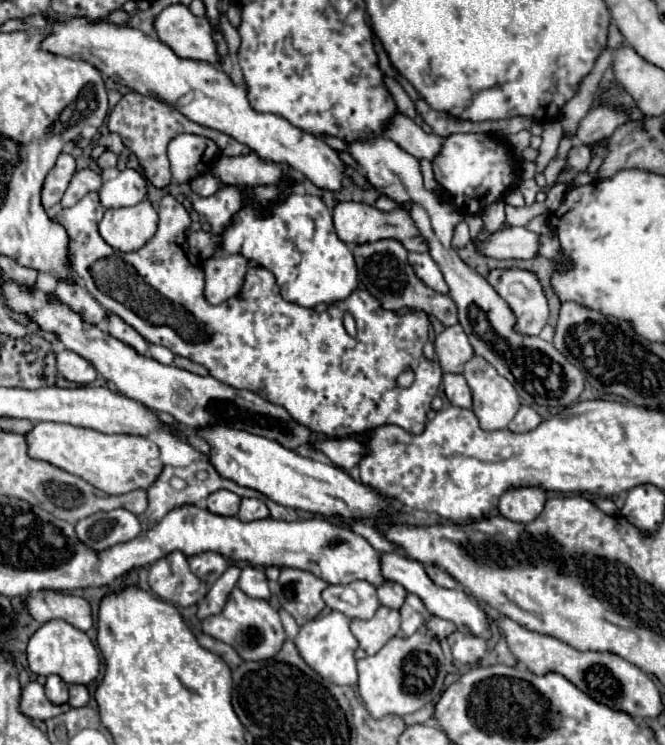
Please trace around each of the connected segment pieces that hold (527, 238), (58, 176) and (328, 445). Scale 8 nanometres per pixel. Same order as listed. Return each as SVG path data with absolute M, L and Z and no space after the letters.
M508 227L496 233L484 231L478 249L494 259L536 259L540 251L540 235L526 227Z
M62 153L56 161L56 165L52 167L52 171L46 175L44 179L44 187L42 187L42 205L44 209L52 209L54 205L60 203L72 175L76 171L76 161L72 155Z
M346 437L346 439L324 439L316 441L314 449L322 451L328 459L332 459L338 467L350 471L360 463L360 459L368 453L366 445L362 445L358 439Z

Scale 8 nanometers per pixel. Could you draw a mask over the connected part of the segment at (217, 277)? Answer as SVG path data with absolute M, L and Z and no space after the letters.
M242 255L210 257L204 261L206 273L206 299L218 305L240 293L244 275L248 271L248 261Z

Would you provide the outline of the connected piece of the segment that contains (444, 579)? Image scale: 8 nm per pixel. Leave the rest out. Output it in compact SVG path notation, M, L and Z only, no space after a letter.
M426 565L424 569L426 569L428 577L430 577L436 585L448 587L448 589L456 589L456 587L458 587L458 581L454 581L454 577L450 577L450 573L446 573L444 569L438 569L438 567L434 567L434 565Z

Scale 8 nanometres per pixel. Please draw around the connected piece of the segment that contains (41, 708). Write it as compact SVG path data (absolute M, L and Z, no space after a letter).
M30 681L24 689L22 689L22 695L20 695L20 713L28 719L52 719L64 711L68 711L70 707L64 705L64 707L56 707L52 705L46 695L44 695L44 687L36 681Z

